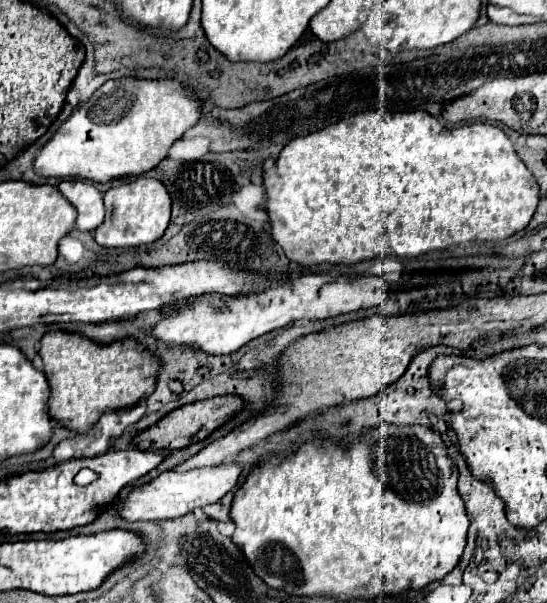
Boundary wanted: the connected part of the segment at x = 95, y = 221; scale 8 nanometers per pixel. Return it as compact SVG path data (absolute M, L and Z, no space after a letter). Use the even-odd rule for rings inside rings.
M62 180L58 184L62 196L76 208L76 228L82 232L94 232L104 220L102 194L84 180Z

